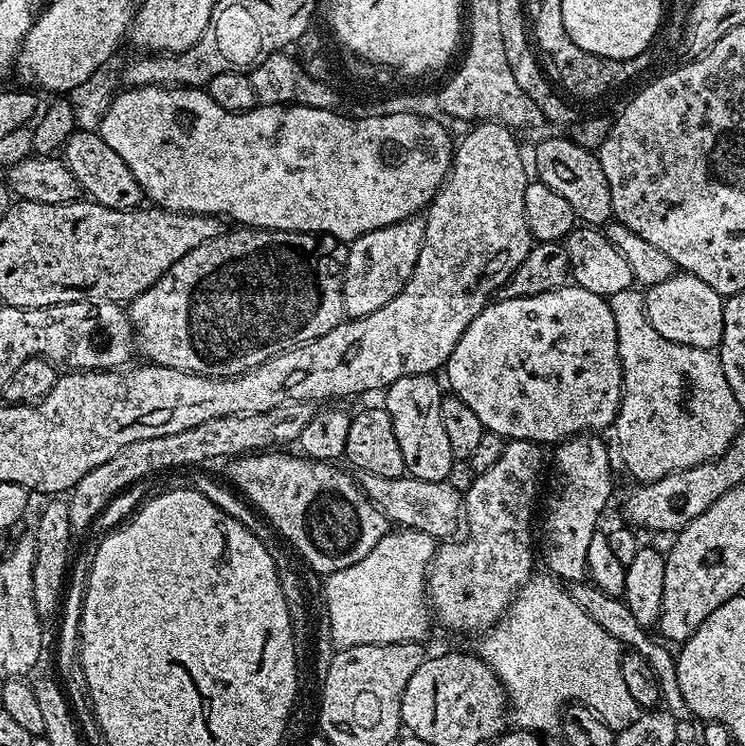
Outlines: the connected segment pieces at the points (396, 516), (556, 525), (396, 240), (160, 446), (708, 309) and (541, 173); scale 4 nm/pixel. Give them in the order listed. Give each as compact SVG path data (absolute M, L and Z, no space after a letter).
M363 473L358 483L364 493L374 502L378 510L393 525L412 528L415 532L425 532L437 538L448 538L456 527L462 524L462 493L454 490L447 482L426 482L416 480L407 474L398 478L382 478L378 474Z
M577 434L561 440L554 448L556 468L564 477L556 493L549 498L548 509L544 512L544 560L548 563L547 571L561 582L584 580L587 577L586 550L590 550L590 538L594 538L599 525L596 523L612 494L612 464L608 461L608 448L600 439L596 434Z
M413 218L391 224L382 230L367 232L348 244L348 257L344 267L344 310L349 317L374 314L374 310L382 310L382 306L386 306L386 302L393 300L403 290L418 262L423 237L424 220Z
M293 402L274 410L245 416L210 418L202 422L202 426L190 426L190 430L182 430L178 434L130 442L109 461L90 470L70 490L67 505L72 527L78 532L88 527L117 492L150 474L160 474L173 468L200 466L203 460L216 460L219 456L235 458L241 454L255 454L269 446L288 446L291 440L292 443L299 441L302 426L310 422L313 413L311 403Z
M677 271L675 276L666 278L666 282L658 282L658 286L647 289L643 297L646 318L650 318L650 326L654 326L662 338L670 338L670 342L678 342L682 346L719 349L724 329L725 297L706 286L702 278Z
M552 136L537 146L535 175L543 184L550 186L550 190L562 194L562 198L570 202L577 221L588 226L607 225L613 219L612 203L610 186L606 186L606 174L602 174L599 155L564 136Z

